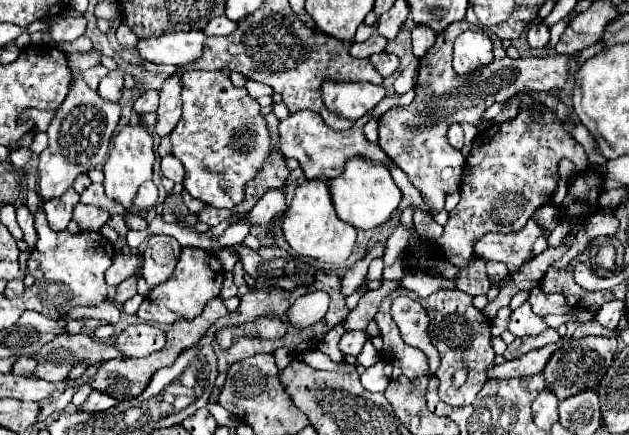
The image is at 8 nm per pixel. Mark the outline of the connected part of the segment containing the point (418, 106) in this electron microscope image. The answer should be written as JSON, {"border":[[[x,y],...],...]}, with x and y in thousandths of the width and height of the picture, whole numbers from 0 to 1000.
{"border":[[[731,46],[725,55],[715,55],[703,78],[693,83],[693,101],[677,120],[677,129],[668,143],[668,166],[665,166],[665,189],[661,189],[661,225],[655,230],[652,244],[630,244],[620,248],[614,262],[604,267],[601,276],[601,299],[604,299],[604,340],[620,359],[620,368],[639,386],[645,395],[645,405],[652,409],[652,418],[658,423],[658,432],[671,446],[674,464],[687,478],[687,483],[703,483],[706,478],[706,455],[712,441],[728,441],[731,432],[731,405],[734,405],[734,386],[738,386],[738,359],[731,345],[719,340],[709,322],[709,303],[715,294],[715,285],[728,280],[728,285],[754,285],[763,290],[763,267],[766,257],[782,244],[785,234],[801,234],[820,216],[830,211],[849,211],[849,207],[893,207],[906,166],[906,129],[868,129],[868,133],[824,133],[814,138],[801,110],[795,87],[776,69],[776,83],[785,97],[785,143],[776,147],[776,156],[766,156],[763,166],[750,166],[747,175],[728,175],[719,156],[719,101],[728,87],[728,78],[734,78],[738,69],[744,69],[747,55],[741,46]]]}

